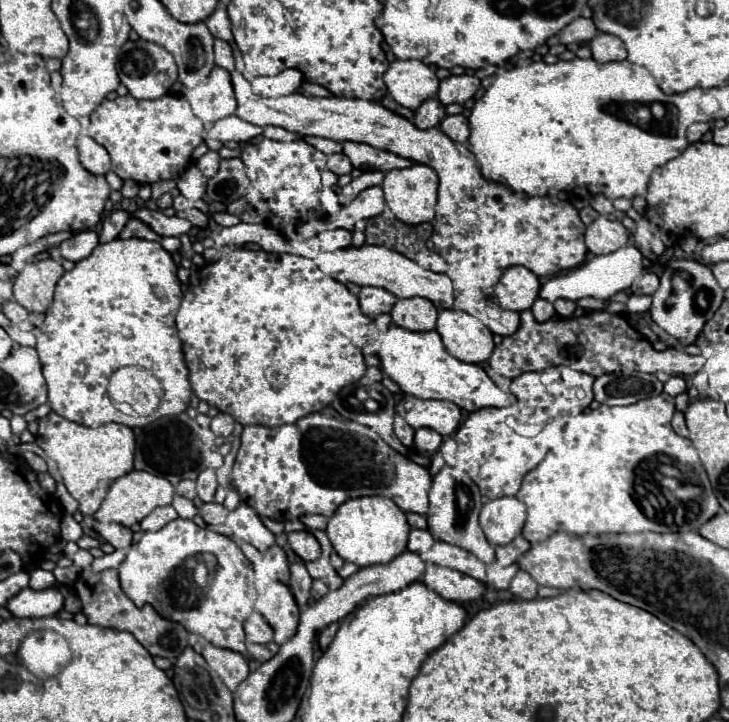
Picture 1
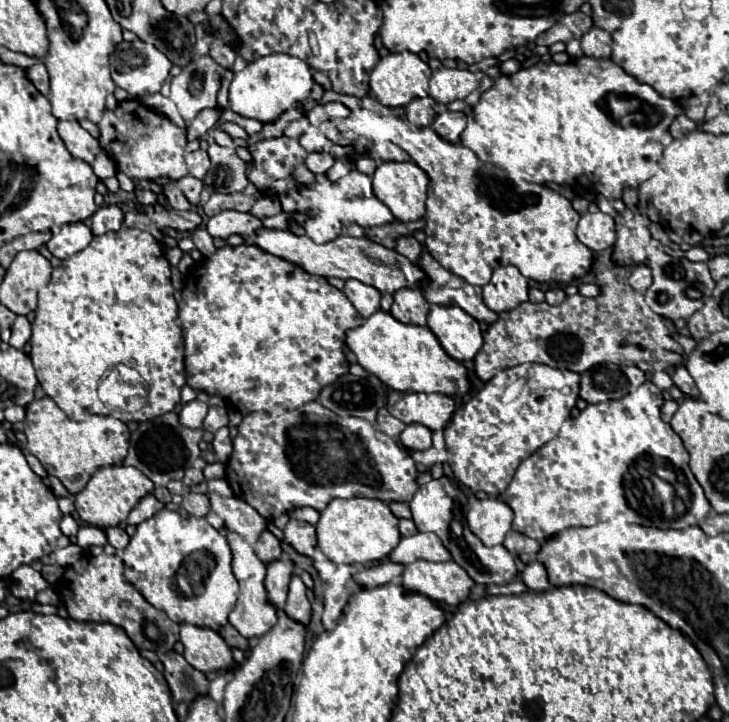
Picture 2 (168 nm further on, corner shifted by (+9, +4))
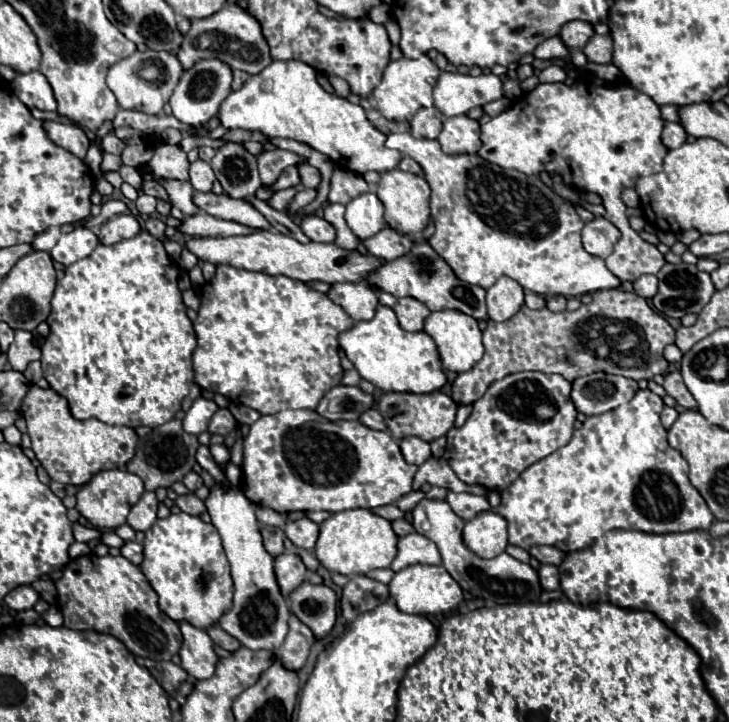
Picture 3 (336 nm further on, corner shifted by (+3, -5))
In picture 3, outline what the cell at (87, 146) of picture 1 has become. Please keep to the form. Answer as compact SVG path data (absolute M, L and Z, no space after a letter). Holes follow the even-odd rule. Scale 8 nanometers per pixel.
M45 122L43 126L45 126L49 138L57 146L61 146L61 148L69 150L71 154L75 154L77 158L85 160L91 142L89 142L89 138L87 138L83 128L71 126L71 124L59 124L59 122Z

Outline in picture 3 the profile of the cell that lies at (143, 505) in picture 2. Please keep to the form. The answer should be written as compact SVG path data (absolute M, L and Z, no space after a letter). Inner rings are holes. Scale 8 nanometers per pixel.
M145 492L139 498L139 502L131 508L127 524L135 532L147 532L155 524L155 520L157 520L157 508L159 508L159 502L157 502L155 492Z

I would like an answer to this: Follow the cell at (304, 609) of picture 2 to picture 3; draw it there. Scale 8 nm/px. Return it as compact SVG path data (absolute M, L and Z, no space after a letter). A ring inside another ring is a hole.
M291 614L289 634L287 634L283 646L279 648L277 656L281 656L283 666L287 666L291 670L301 670L301 666L305 664L305 660L309 656L309 648L313 642L315 642L315 636L313 636L311 628L307 624L303 624L295 614Z

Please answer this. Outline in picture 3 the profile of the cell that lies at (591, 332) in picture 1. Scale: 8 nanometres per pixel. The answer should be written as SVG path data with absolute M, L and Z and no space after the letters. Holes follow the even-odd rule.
M601 290L593 294L591 304L581 304L575 312L551 312L549 308L529 310L523 306L507 322L487 322L483 332L485 356L471 370L457 376L453 382L453 400L457 404L473 404L493 382L523 370L561 374L569 382L593 372L651 380L655 374L665 374L669 370L663 348L673 344L673 340L675 330L671 324L635 292ZM651 336L661 338L651 346Z

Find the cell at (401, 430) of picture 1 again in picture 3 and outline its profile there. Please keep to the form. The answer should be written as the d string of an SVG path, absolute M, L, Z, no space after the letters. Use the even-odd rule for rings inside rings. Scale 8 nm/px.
M369 410L367 414L363 414L361 422L363 422L365 426L373 428L373 430L381 430L381 432L387 432L387 422L385 422L385 418L383 418L383 416L381 416L377 410Z

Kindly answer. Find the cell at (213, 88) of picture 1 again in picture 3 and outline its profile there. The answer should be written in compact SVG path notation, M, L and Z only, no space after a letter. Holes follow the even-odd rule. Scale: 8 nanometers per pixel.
M203 60L197 62L191 70L183 72L169 104L173 108L173 116L191 126L205 126L217 112L221 102L231 92L231 68L219 60Z

